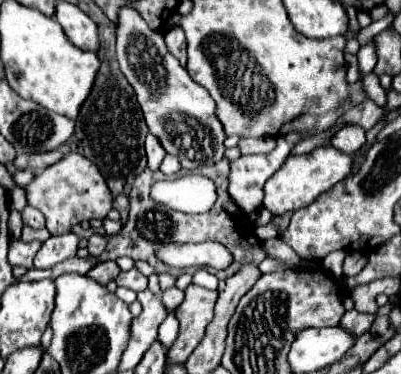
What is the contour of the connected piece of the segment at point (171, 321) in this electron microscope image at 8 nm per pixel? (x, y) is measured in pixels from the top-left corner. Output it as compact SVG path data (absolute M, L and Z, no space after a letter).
M169 314L163 320L163 324L159 326L159 340L163 340L163 344L169 348L177 336L179 336L179 322L177 322L175 314Z

